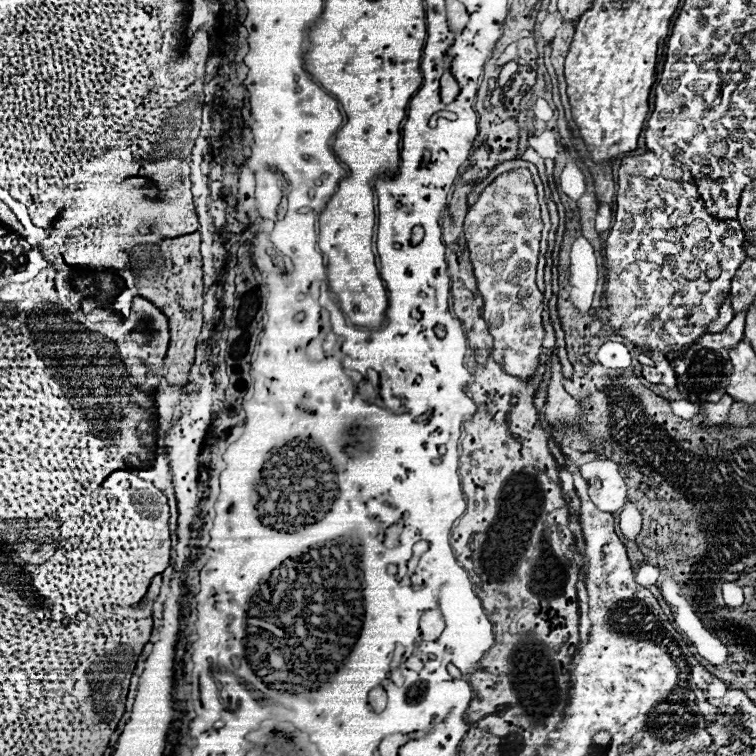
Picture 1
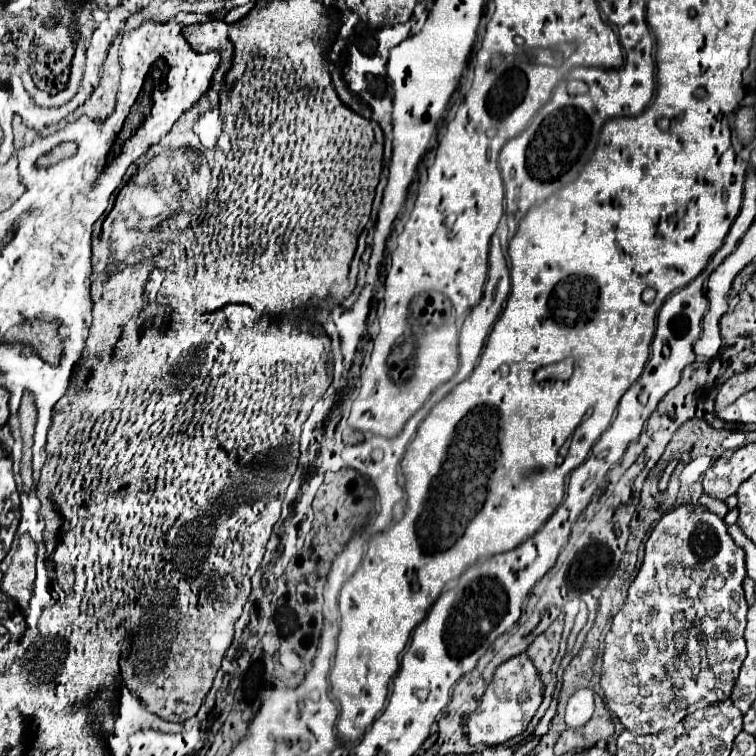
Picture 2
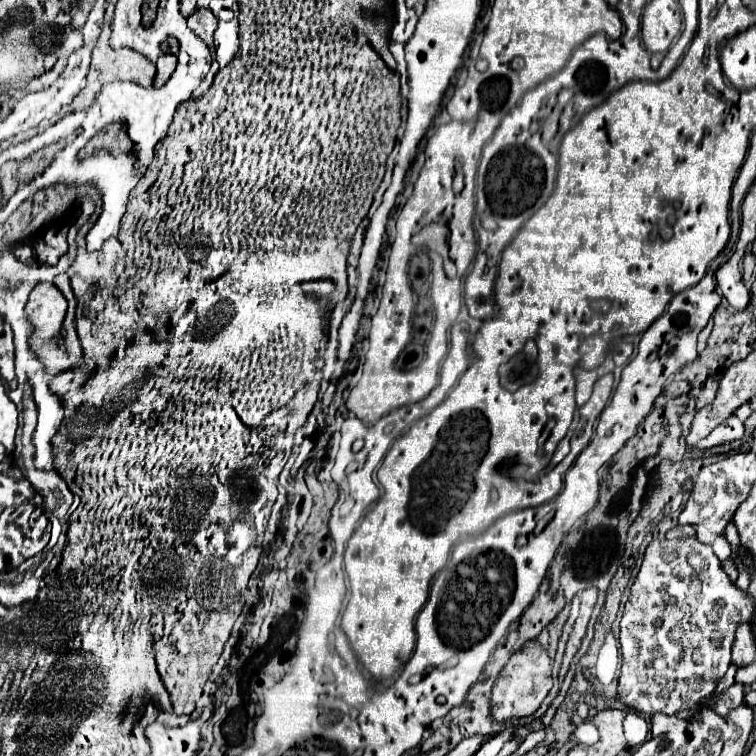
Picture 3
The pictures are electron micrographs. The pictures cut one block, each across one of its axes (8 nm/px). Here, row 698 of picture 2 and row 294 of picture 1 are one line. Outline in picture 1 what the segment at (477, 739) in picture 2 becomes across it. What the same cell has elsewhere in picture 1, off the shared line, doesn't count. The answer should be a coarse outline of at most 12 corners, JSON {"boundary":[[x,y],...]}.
{"boundary":[[526,168],[464,220],[502,368],[530,380],[544,338],[540,204]]}

